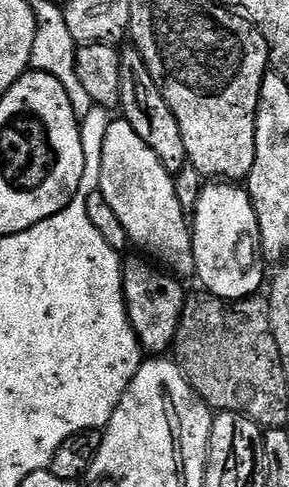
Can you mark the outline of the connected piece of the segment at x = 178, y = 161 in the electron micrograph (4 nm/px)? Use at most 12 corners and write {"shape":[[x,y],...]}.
{"shape":[[134,46],[120,51],[122,119],[178,177],[181,126]]}

